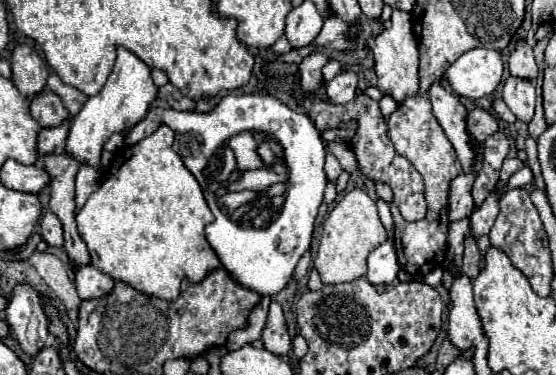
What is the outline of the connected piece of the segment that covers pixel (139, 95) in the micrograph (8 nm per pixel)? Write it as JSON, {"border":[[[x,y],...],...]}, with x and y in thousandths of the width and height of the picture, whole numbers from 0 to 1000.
{"border":[[[209,128],[209,139],[212,155],[194,203],[194,219],[187,224],[180,251],[158,261],[147,293],[129,315],[126,352],[119,368],[119,400],[115,400],[126,421],[137,421],[144,437],[169,443],[169,453],[176,459],[183,459],[187,379],[205,352],[223,352],[237,341],[245,325],[252,325],[252,315],[259,315],[273,267],[281,261],[281,229],[273,224],[270,181],[227,128]]]}

